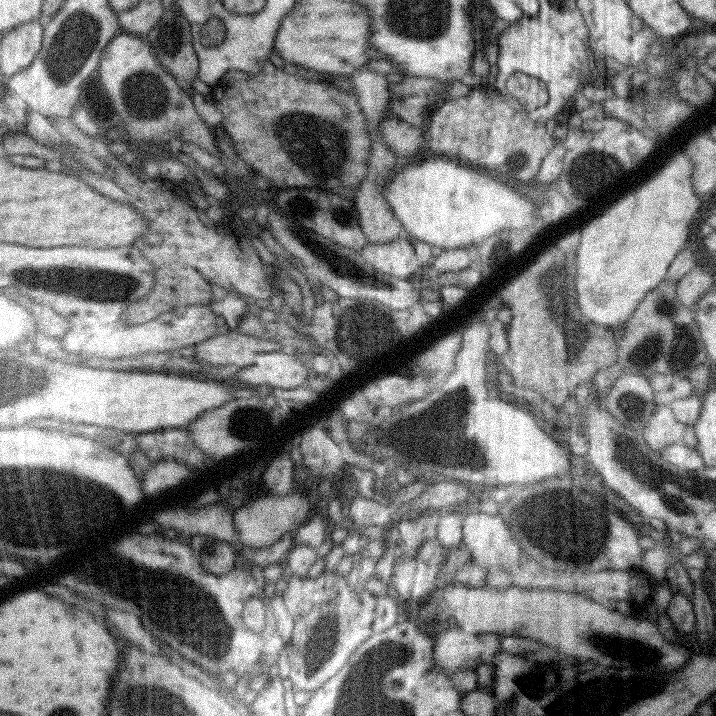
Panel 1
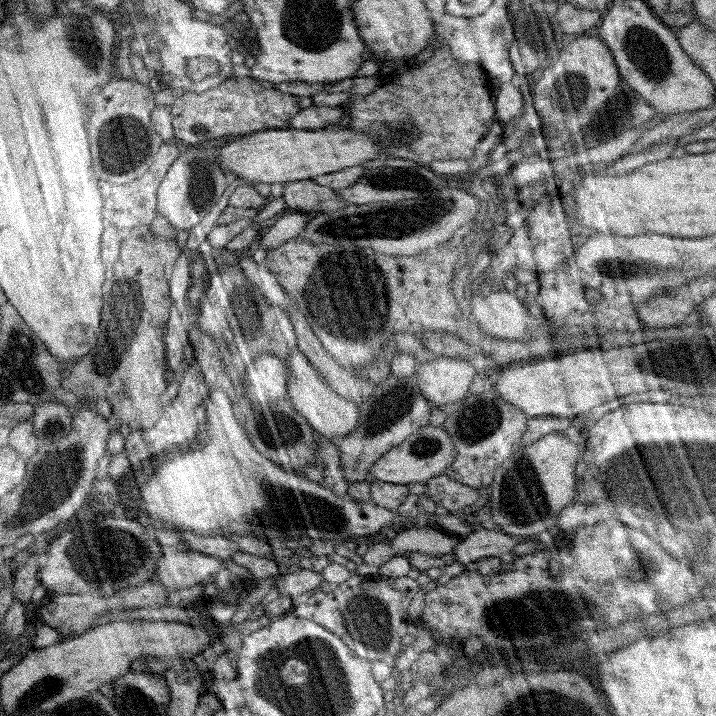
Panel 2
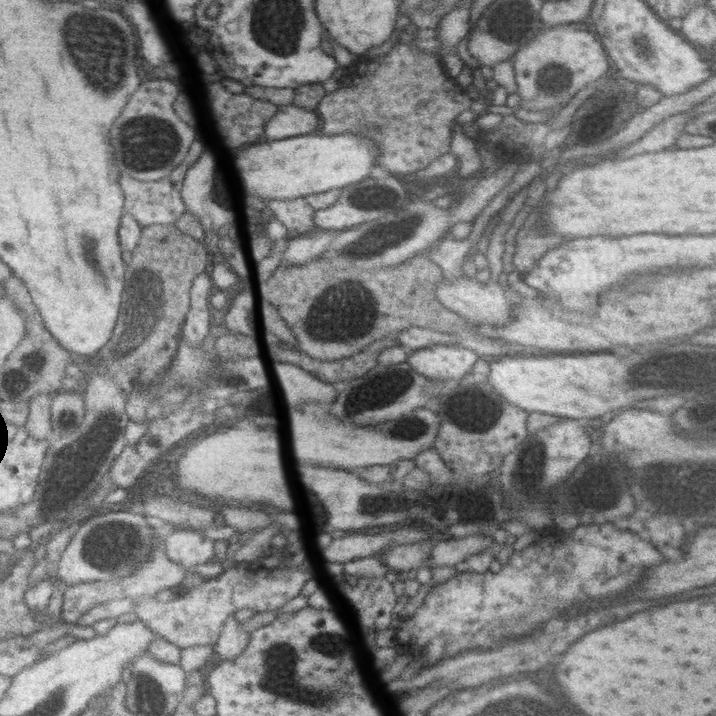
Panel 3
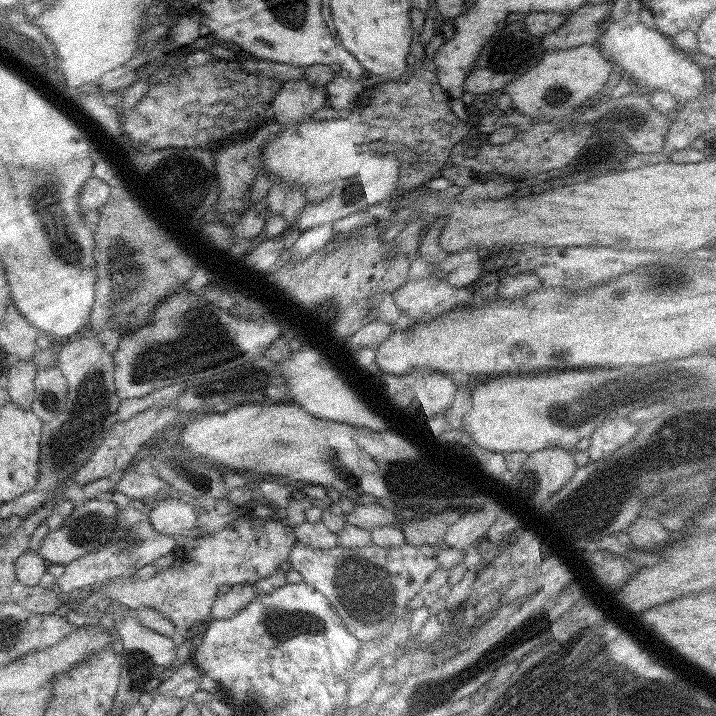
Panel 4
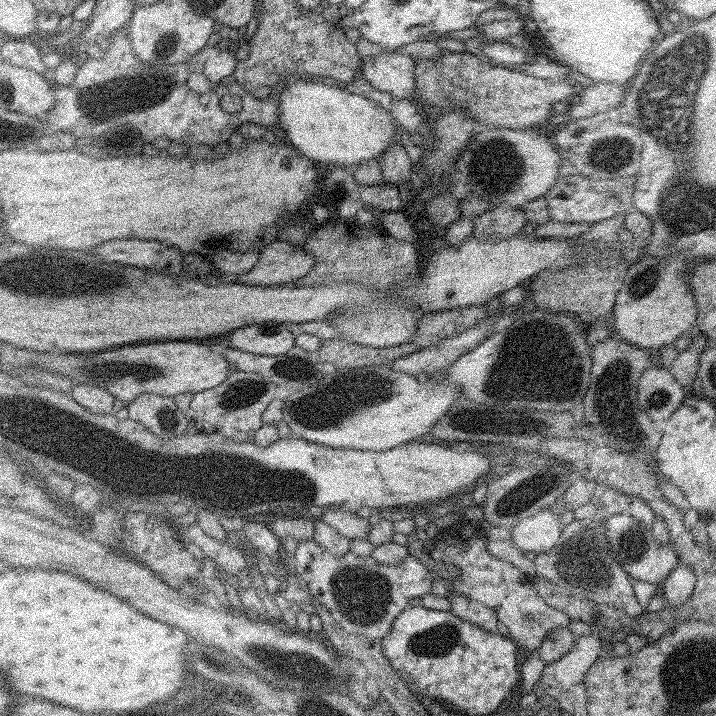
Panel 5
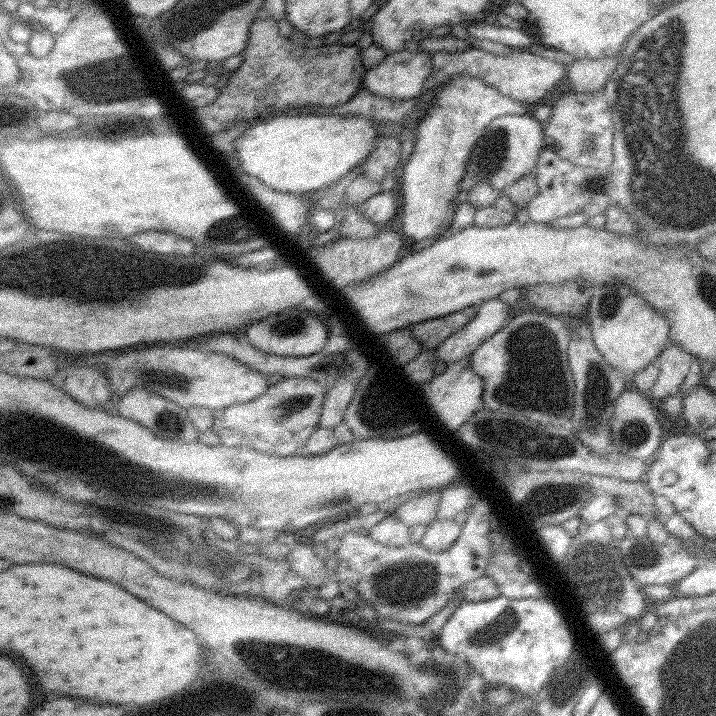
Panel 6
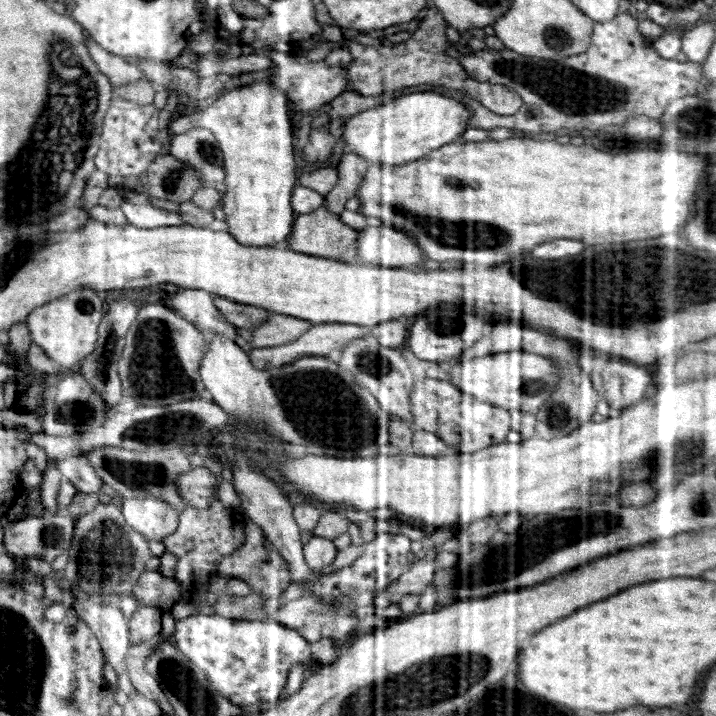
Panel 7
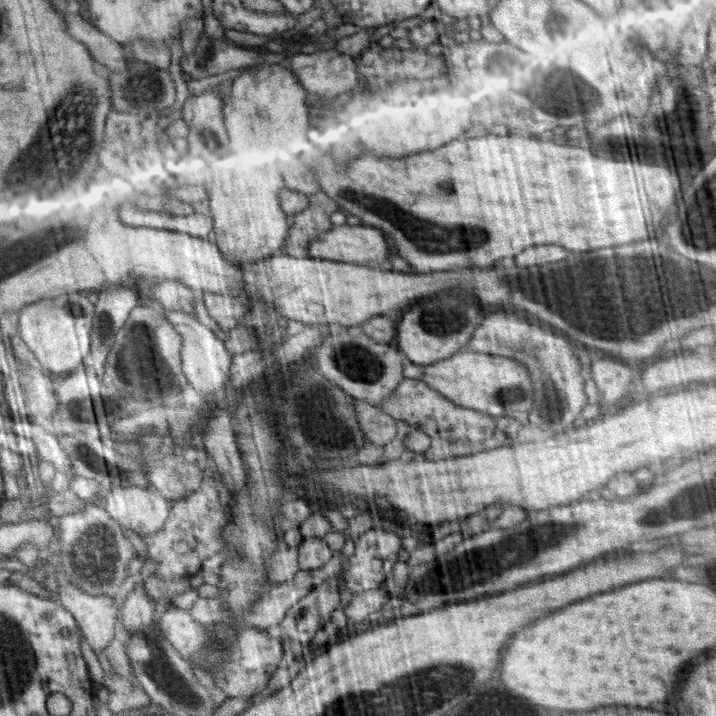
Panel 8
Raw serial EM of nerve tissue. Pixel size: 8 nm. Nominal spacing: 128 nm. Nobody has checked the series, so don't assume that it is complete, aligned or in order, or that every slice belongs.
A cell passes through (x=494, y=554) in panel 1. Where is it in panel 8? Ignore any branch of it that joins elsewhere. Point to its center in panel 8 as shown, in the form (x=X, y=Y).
(x=143, y=510)

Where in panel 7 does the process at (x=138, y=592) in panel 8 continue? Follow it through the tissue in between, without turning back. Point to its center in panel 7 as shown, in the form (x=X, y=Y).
(x=146, y=621)

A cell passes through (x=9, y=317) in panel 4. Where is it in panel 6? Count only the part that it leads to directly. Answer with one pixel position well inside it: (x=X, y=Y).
(x=701, y=408)

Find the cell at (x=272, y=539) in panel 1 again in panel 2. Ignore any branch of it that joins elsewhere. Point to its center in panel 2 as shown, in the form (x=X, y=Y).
(x=414, y=540)

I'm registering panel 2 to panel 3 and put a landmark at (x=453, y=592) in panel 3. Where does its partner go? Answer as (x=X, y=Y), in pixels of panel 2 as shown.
(x=469, y=585)

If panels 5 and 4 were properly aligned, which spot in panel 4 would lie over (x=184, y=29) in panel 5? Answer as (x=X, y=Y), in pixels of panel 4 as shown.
(x=533, y=79)

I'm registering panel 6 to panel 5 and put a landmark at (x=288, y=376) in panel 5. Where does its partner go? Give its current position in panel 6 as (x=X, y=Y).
(x=330, y=377)

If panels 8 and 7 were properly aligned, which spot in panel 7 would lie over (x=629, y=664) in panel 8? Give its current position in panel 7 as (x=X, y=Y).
(x=638, y=661)

